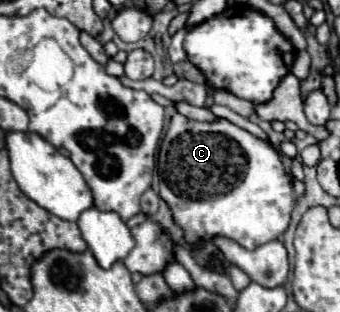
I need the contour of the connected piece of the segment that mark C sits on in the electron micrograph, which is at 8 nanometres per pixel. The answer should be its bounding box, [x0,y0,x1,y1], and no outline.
[159,114,295,250]

